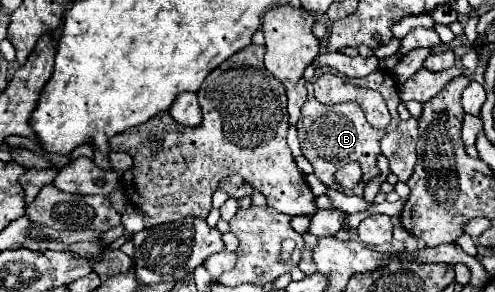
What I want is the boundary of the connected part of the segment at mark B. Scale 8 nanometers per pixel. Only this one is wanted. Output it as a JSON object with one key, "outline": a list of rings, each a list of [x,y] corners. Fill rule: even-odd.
{"outline":[[[312,82],[308,86],[308,100],[302,106],[302,116],[298,122],[298,138],[300,138],[300,150],[314,166],[314,174],[320,178],[326,186],[338,186],[336,184],[336,170],[342,164],[358,162],[362,168],[362,184],[366,184],[370,178],[378,176],[380,170],[376,166],[376,160],[380,156],[380,140],[386,134],[384,130],[376,130],[368,124],[364,118],[364,112],[360,104],[356,102],[340,102],[340,104],[320,104],[314,100],[312,94]]]}

